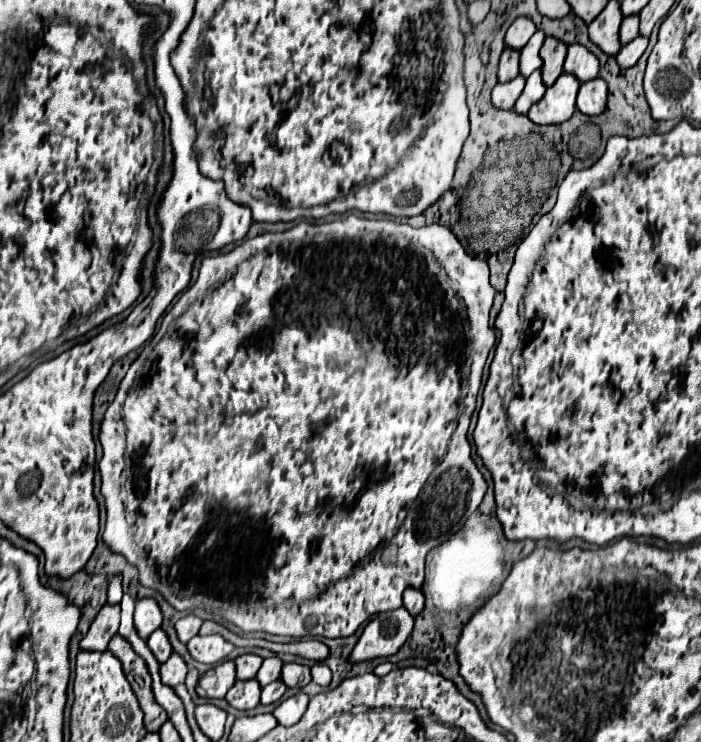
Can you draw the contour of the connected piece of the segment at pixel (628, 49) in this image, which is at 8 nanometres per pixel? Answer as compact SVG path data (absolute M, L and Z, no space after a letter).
M638 35L630 43L622 45L622 49L616 55L616 61L620 63L620 67L632 67L632 65L636 65L636 61L640 59L640 55L644 53L646 47L648 47L648 37Z

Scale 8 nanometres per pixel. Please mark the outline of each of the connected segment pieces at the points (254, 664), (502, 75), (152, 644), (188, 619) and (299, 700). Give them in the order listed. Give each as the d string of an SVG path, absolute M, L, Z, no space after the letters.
M246 653L246 655L240 655L236 657L236 677L238 679L254 679L260 665L262 665L262 657L258 655L252 655L252 653Z
M510 47L504 49L500 57L500 67L498 67L500 83L512 81L514 77L518 77L518 59L520 59L520 51L510 51Z
M156 629L150 637L148 637L148 647L150 647L150 651L156 655L156 659L160 661L160 663L164 663L170 655L172 655L172 645L170 645L170 641L168 641L168 635L162 631L162 629Z
M186 615L184 619L180 619L180 621L176 623L178 639L180 639L182 643L188 643L194 635L198 635L200 625L202 625L202 619L200 619L200 617L196 617L196 615Z
M298 693L298 695L292 695L288 699L284 699L276 709L274 709L274 717L278 719L280 725L294 725L302 719L306 707L308 707L308 701L310 697L306 693Z

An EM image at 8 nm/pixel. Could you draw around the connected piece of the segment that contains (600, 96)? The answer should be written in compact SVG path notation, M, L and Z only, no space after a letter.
M596 77L580 85L576 107L586 115L598 115L606 109L606 101L608 101L608 85L604 79Z

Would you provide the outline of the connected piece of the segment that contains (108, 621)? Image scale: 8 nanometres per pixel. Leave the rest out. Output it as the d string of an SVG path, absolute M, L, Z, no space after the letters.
M104 605L90 625L90 631L80 641L86 651L106 651L108 641L116 635L120 625L120 605Z

